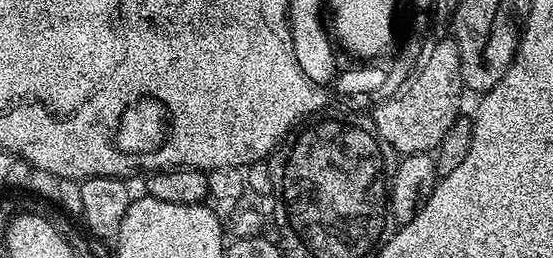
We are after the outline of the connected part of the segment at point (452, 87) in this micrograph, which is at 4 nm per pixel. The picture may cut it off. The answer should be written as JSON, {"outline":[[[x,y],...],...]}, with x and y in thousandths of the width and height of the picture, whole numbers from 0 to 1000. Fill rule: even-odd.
{"outline":[[[807,143],[779,198],[776,186],[752,287],[720,364],[693,380],[682,403],[685,415],[676,430],[675,504],[700,574],[714,570],[722,605],[783,589],[796,562],[796,547],[803,547],[803,516],[810,516],[810,500],[817,500],[817,484],[830,461],[828,411],[835,399],[835,368],[839,372],[839,341],[828,171],[819,147]]]}

